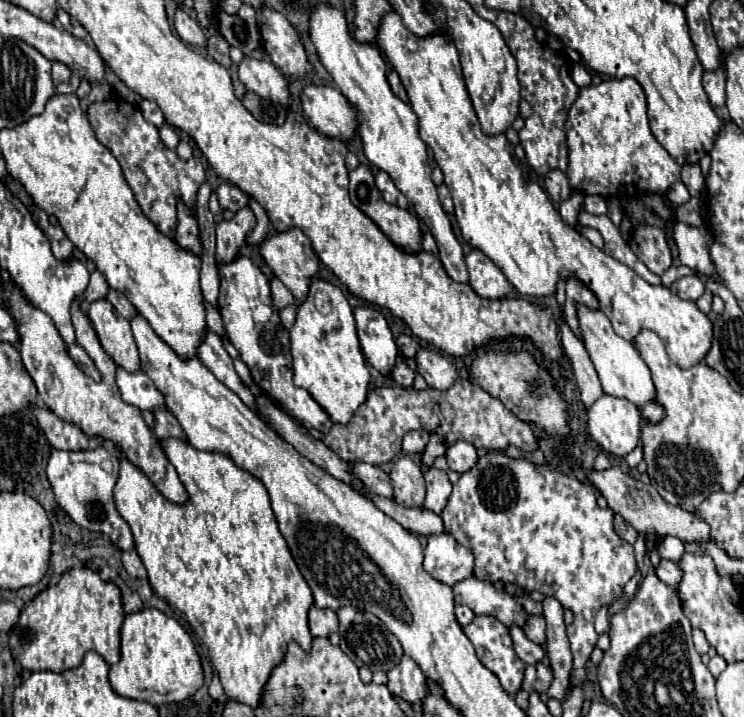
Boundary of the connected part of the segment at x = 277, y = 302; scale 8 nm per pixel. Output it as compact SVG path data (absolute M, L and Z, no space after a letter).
M272 279L272 299L274 299L274 309L282 309L282 307L296 303L294 295L278 279Z

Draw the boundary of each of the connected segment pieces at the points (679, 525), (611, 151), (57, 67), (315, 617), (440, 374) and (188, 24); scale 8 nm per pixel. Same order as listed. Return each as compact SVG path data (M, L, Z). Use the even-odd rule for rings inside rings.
M610 467L606 471L590 471L588 481L604 495L604 499L608 501L608 507L622 515L638 533L644 535L656 535L656 537L678 537L684 543L704 543L704 541L714 541L710 537L710 527L708 523L704 523L704 519L700 519L696 513L688 513L678 505L670 505L668 501L664 501L658 491L652 485L644 485L642 481L622 473L620 467Z
M624 77L624 79L606 79L600 85L588 85L580 89L578 99L574 101L574 105L570 107L568 119L566 119L566 137L568 137L568 181L572 189L582 191L584 195L600 195L600 197L612 197L612 195L638 195L638 193L666 193L666 189L674 183L680 181L680 165L670 157L670 153L656 141L656 137L650 131L648 125L648 117L646 117L646 99L644 99L644 89L640 87L640 83L632 77Z
M58 61L52 63L52 81L54 81L54 85L58 85L58 83L62 83L62 81L68 81L70 73L72 73L72 71L70 71L64 63L58 63Z
M312 607L308 613L308 623L310 623L310 633L314 637L328 637L330 633L338 631L338 617L332 609Z
M420 349L416 355L416 363L418 363L418 373L426 379L426 383L434 389L448 389L454 385L458 373L456 367L438 351L432 349Z
M178 9L176 11L176 17L174 17L174 27L180 35L182 41L190 43L190 45L196 45L196 47L206 47L206 35L204 35L204 29L200 27L200 23L196 19L192 19L184 9Z

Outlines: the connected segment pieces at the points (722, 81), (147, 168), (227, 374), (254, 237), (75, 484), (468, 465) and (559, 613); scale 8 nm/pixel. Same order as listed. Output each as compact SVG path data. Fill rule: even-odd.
M720 67L718 71L706 71L702 75L702 85L704 91L708 95L708 101L712 103L712 107L724 107L726 105L726 95L724 95L724 85L726 85L726 73Z
M110 99L104 103L94 103L88 107L88 119L94 127L96 139L106 145L114 157L118 159L124 179L130 185L142 213L156 225L156 229L174 239L176 231L176 205L184 201L184 205L196 213L196 193L200 185L206 181L204 167L198 159L182 161L176 151L168 149L160 137L158 129L148 123L142 113L122 99Z
M206 329L204 341L198 345L198 359L216 375L218 381L222 381L228 389L232 389L252 411L258 411L256 403L254 403L254 395L240 381L238 373L234 371L232 359L230 359L230 355L222 347L222 339L214 331L210 331L210 329Z
M252 198L249 199L249 207L251 207L254 212L257 223L256 227L254 227L254 231L252 233L248 233L248 243L252 243L252 245L258 245L260 241L264 241L270 233L272 233L272 227L270 227L270 221L268 221L268 217L266 217L266 213L264 213L264 209Z
M98 447L96 451L58 451L52 449L46 475L54 489L58 505L72 517L74 523L80 527L86 527L90 531L96 531L96 525L102 525L102 531L110 535L112 543L122 549L130 551L134 549L134 539L128 523L120 517L120 513L114 507L112 489L118 479L119 457L113 455L106 447Z
M456 441L452 447L448 447L446 451L446 459L452 471L456 471L458 475L462 475L464 471L470 471L476 465L478 459L478 451L472 443L468 441Z
M544 597L542 607L544 607L544 619L546 619L546 637L548 637L546 649L554 671L554 681L546 693L548 697L562 701L566 691L570 689L570 671L572 671L572 651L566 635L566 625L564 625L564 609L552 597Z

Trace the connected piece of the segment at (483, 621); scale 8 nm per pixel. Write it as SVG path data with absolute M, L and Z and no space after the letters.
M478 615L470 625L464 627L464 633L478 651L482 665L492 667L502 687L510 695L516 695L524 679L526 663L514 653L508 629L496 617Z

